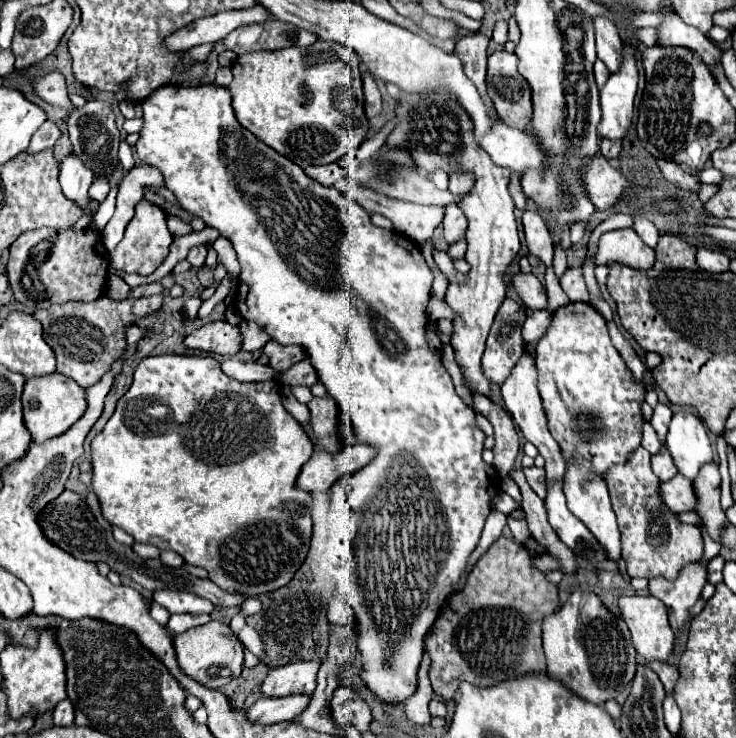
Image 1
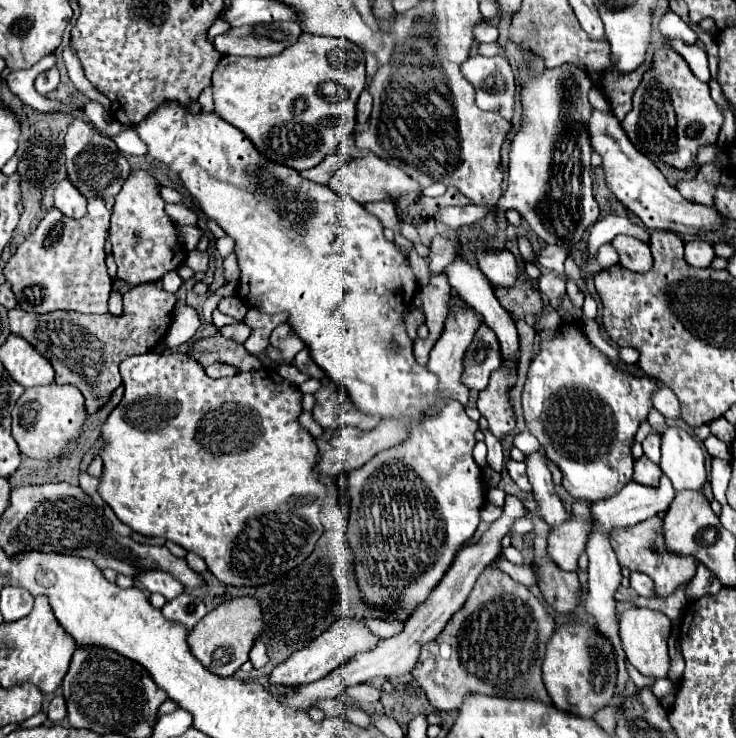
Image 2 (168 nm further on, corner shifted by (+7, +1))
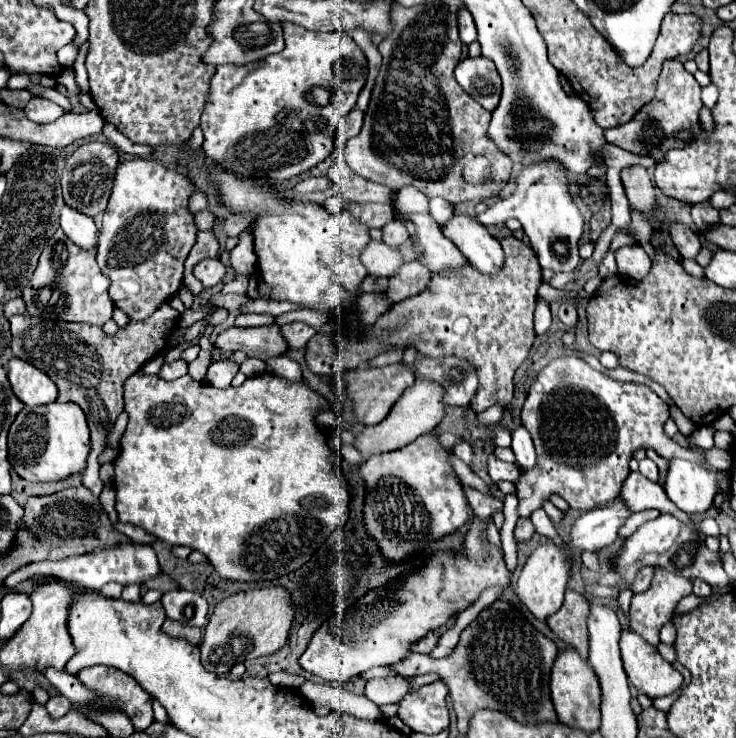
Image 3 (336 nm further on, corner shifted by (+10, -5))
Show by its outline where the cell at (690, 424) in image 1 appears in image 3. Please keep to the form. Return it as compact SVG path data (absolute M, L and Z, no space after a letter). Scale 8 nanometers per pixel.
M671 460L665 492L669 500L689 516L703 514L717 494L717 474L687 460Z

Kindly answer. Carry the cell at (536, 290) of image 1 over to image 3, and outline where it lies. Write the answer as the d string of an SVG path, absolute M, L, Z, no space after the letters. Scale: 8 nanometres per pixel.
M455 212L443 226L441 232L461 248L463 256L481 272L497 272L503 266L503 250L497 238L473 216Z

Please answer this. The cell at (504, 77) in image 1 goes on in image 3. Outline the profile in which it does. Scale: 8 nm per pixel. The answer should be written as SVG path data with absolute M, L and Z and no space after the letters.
M485 56L465 58L461 64L457 64L455 78L485 110L493 112L493 108L497 108L501 96L501 78L493 60Z

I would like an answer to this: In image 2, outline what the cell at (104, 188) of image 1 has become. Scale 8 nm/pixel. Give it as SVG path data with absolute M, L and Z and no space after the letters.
M88 198L87 211L84 218L74 220L60 214L56 208L48 210L44 222L40 222L4 264L4 276L22 310L36 314L52 310L76 310L84 314L108 312L112 278L106 268L104 238L110 224L110 212L102 198Z

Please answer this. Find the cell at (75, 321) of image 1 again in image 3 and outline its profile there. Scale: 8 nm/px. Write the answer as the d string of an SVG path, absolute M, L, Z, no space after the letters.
M163 304L147 320L129 322L129 326L121 328L115 336L103 334L103 330L99 326L57 322L57 320L41 320L41 318L35 318L35 316L29 316L29 314L13 316L13 318L9 318L9 322L11 322L11 334L13 334L13 340L11 340L13 356L21 358L25 362L31 362L35 368L49 374L51 380L59 388L59 398L57 400L59 402L75 402L83 410L83 414L87 416L89 430L91 430L91 454L87 458L87 468L83 472L83 486L89 488L95 496L99 496L101 490L103 490L103 482L99 478L99 468L101 468L99 454L103 454L103 450L107 448L107 436L113 430L113 424L115 424L117 416L123 412L123 384L133 372L139 372L141 366L147 360L151 360L153 356L161 354L167 348L169 338L177 328L179 312L173 310L169 304Z

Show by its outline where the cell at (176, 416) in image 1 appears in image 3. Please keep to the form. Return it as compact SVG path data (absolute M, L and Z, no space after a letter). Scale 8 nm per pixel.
M141 372L129 376L125 382L125 410L129 412L129 424L121 438L121 454L115 460L115 478L113 478L117 490L115 508L119 512L119 522L131 522L135 526L141 526L149 534L171 546L189 546L193 550L201 550L213 564L217 574L227 580L239 580L239 582L275 580L301 568L315 554L315 550L331 536L331 532L335 532L347 520L349 512L349 484L337 472L339 454L333 450L333 446L329 446L327 436L315 422L315 416L321 410L331 408L333 404L329 404L323 396L311 390L303 380L289 382L269 372L247 378L241 386L237 388L229 386L225 390L213 388L205 382L197 382L191 376L181 376L171 382L161 380L159 376L143 376Z

